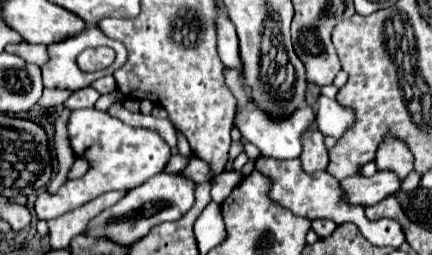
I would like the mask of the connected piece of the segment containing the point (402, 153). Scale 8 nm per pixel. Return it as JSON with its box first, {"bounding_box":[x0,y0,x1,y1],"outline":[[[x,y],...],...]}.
{"bounding_box":[375,136,413,178],"outline":[[[385,136],[383,144],[377,148],[375,164],[379,170],[391,170],[399,178],[405,178],[413,170],[413,156],[403,140],[395,136]]]}

